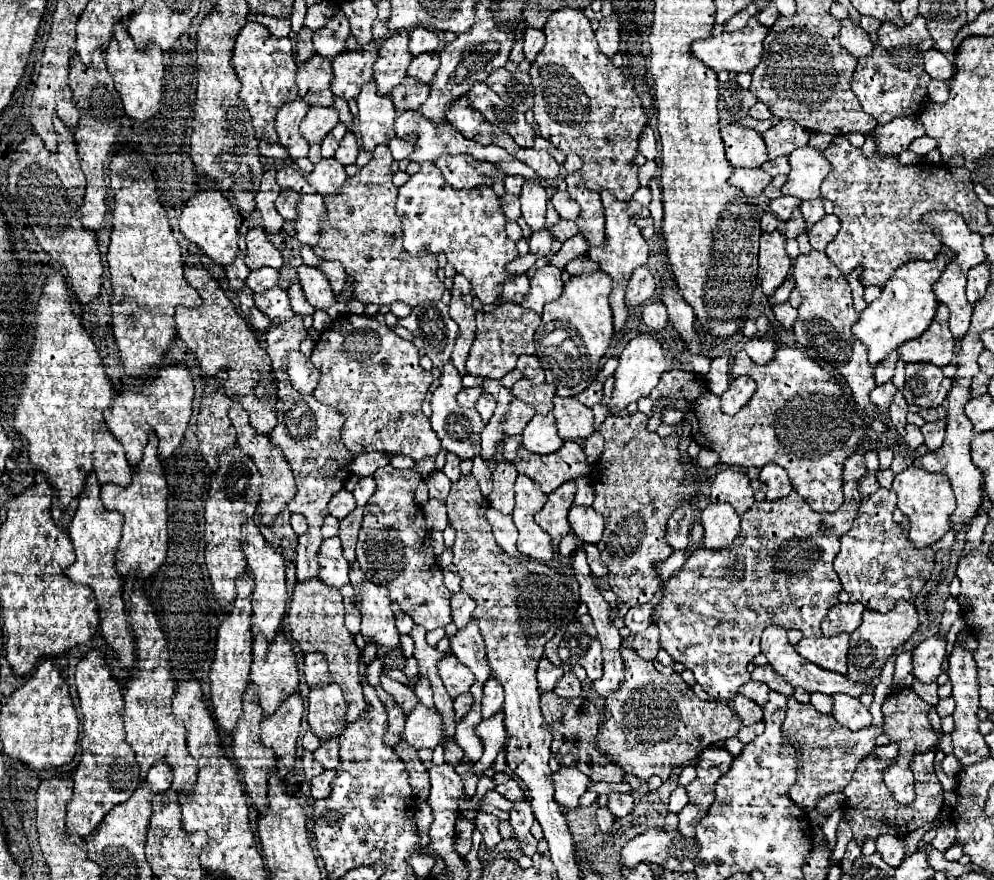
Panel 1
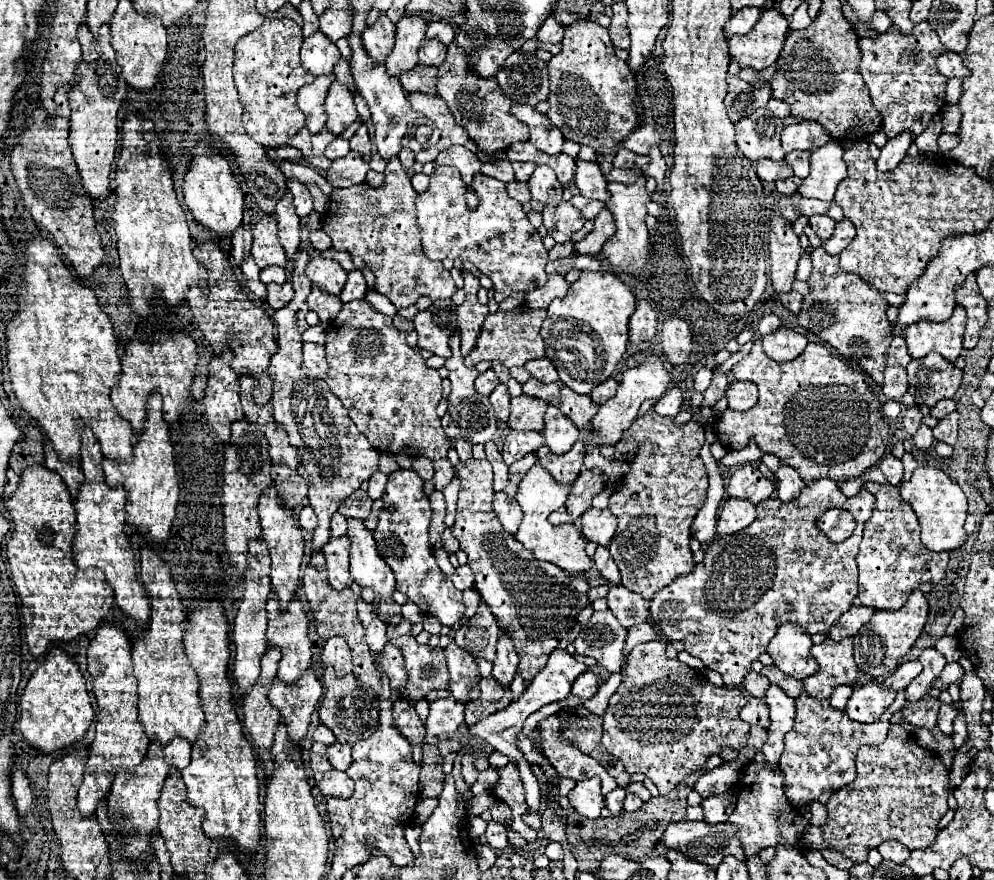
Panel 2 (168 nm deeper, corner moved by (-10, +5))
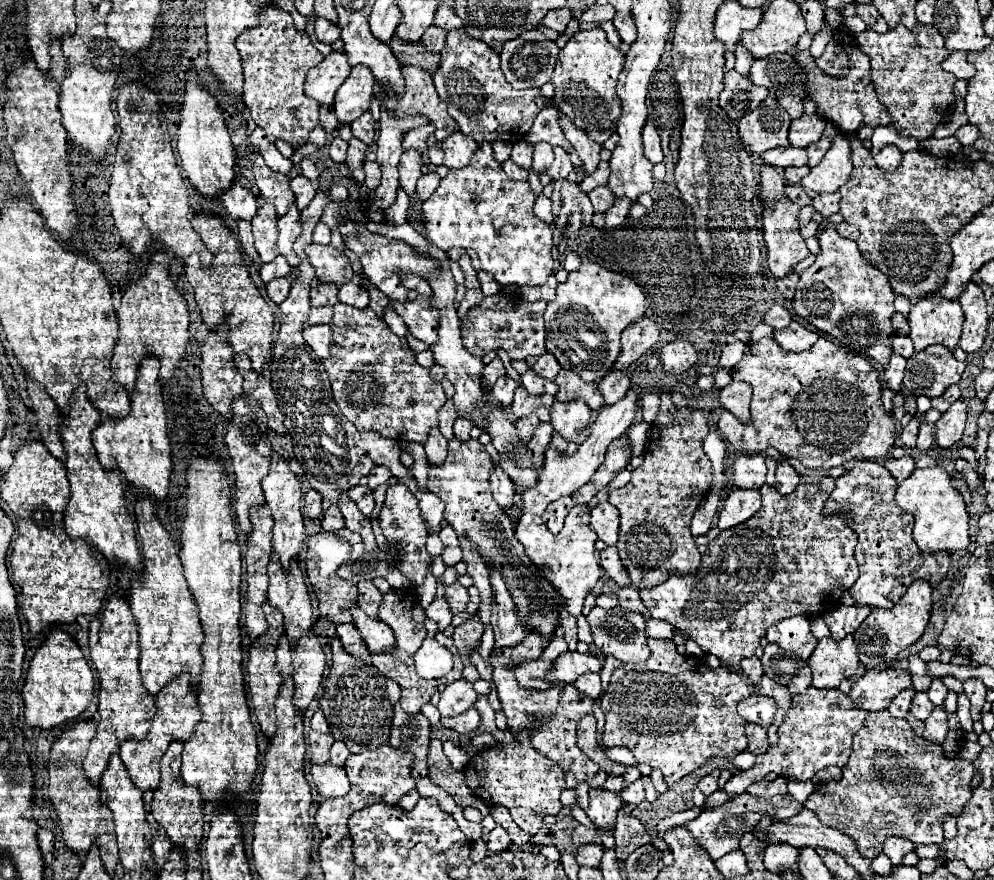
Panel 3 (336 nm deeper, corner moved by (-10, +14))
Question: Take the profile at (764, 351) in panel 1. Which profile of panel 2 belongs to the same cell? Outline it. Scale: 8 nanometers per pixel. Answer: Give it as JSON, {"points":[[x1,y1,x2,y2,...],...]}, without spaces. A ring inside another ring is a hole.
{"points":[[780,327,774,333,762,337,764,353,772,361,778,361,778,363,786,363,786,361,796,359,804,351,806,343,808,343,808,339,804,335,800,335,792,329,786,329,786,327]]}

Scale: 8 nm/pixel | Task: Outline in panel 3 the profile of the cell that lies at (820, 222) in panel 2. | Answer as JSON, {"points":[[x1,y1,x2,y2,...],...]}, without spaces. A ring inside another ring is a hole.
{"points":[[826,224,824,232,818,234,820,254,816,262,800,274,794,296,794,310,800,318,814,324,818,330,838,338,844,346,856,350,862,356,888,364,892,356,894,330,890,318,894,316,894,292,888,278,880,270,872,268,858,246,852,240,842,238,832,224]]}

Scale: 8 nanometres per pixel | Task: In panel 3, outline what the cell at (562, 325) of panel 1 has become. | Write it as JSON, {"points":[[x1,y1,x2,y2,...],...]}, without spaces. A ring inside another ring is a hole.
{"points":[[584,262,568,274,568,282,556,288,556,300,548,302,546,350,556,356,562,368,574,370,586,382,600,382,620,354,620,334,646,312,646,298,640,286,628,276,610,272,594,262]]}

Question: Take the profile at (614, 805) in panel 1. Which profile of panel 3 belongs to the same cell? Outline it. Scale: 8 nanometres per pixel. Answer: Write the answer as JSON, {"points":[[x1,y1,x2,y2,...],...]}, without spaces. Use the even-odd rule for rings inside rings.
{"points":[[636,780,632,782,626,790,620,792,620,798,626,802,626,804,640,804,644,800,644,786,642,786,642,780]]}

